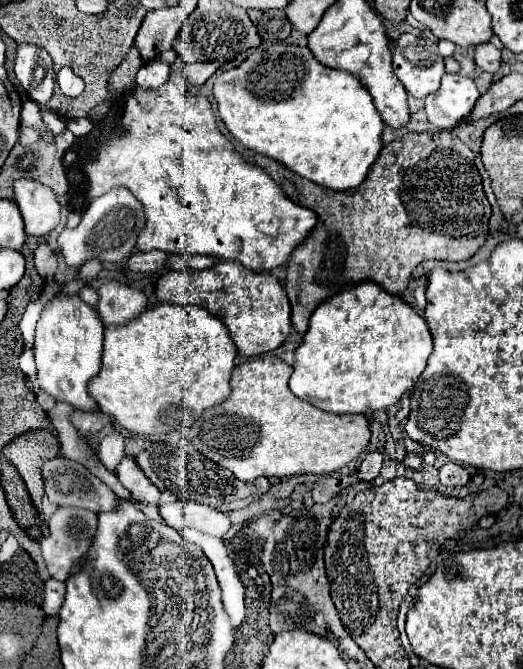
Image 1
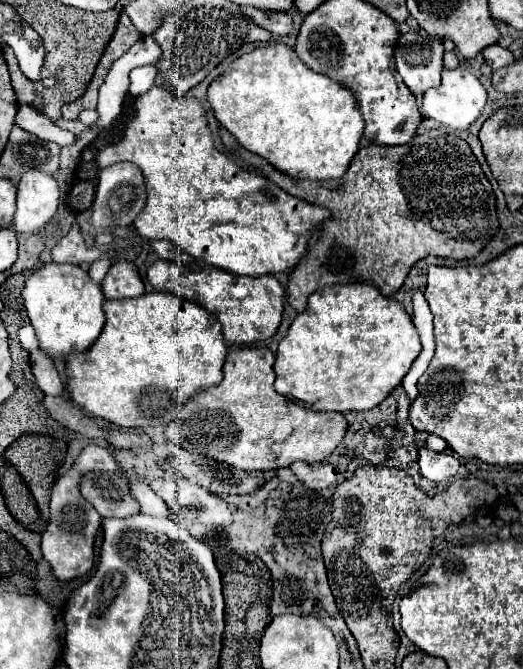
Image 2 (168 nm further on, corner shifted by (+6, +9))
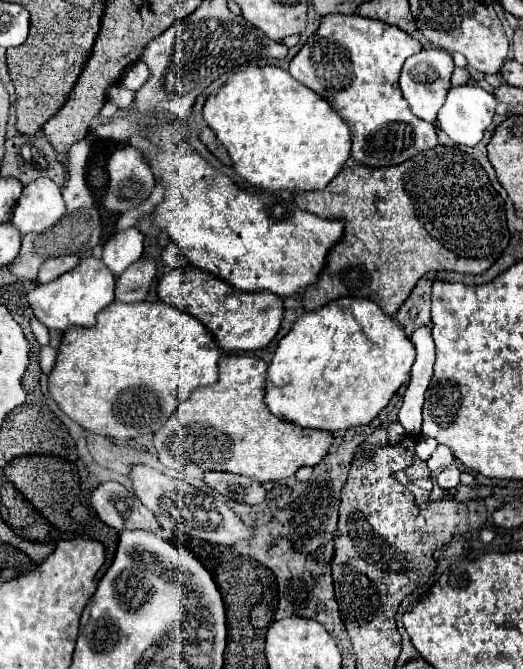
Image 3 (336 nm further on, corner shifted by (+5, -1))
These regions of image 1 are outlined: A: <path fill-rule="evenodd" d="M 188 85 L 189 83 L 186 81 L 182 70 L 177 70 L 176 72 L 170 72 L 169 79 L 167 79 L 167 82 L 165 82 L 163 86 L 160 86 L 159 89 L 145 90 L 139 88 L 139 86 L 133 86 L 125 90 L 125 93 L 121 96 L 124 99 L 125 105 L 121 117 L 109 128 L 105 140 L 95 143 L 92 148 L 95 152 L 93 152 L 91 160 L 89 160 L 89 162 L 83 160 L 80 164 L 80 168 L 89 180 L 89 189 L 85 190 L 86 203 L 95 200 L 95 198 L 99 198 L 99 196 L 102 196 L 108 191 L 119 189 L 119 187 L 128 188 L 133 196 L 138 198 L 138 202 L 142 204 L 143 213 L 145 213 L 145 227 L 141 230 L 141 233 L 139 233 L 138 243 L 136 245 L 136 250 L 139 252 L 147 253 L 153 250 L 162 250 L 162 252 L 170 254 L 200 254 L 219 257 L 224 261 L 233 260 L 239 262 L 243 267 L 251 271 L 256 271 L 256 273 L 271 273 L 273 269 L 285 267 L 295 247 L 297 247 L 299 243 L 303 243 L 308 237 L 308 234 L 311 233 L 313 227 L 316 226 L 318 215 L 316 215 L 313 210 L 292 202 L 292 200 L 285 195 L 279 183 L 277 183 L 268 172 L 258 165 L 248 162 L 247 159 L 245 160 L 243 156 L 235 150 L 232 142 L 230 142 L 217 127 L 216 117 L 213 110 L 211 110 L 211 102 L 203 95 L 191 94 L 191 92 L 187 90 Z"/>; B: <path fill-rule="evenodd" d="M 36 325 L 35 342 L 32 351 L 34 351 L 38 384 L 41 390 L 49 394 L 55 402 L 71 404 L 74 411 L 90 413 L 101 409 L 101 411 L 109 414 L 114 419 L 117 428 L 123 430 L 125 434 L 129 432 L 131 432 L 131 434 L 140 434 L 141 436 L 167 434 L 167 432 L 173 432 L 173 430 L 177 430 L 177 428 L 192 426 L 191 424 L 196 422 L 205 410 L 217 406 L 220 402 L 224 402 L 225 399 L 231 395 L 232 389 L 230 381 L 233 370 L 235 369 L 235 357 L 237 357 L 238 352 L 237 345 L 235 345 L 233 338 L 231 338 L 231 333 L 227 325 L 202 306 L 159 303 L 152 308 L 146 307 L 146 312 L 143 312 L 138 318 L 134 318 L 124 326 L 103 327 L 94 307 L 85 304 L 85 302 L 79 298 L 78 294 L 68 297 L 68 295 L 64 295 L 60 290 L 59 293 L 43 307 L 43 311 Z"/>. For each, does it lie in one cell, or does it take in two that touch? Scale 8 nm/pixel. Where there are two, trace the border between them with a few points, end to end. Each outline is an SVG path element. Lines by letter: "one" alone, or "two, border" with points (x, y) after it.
A: one
B: two, border (106, 327), (103, 331), (100, 369), (87, 385), (88, 393), (96, 402), (98, 408)

